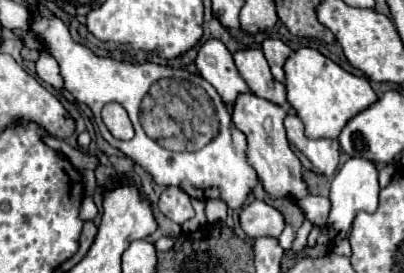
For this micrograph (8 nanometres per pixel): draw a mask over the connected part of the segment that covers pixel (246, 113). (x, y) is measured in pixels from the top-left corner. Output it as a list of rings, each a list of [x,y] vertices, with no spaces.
[[[243,92],[237,96],[233,106],[233,124],[247,136],[247,158],[249,164],[257,170],[261,184],[273,198],[283,198],[293,194],[299,202],[299,206],[305,212],[305,218],[309,216],[329,216],[329,198],[323,196],[309,196],[307,186],[301,180],[301,162],[295,156],[295,152],[289,148],[283,128],[283,118],[287,116],[287,110],[275,102],[267,102],[265,98],[259,98],[251,92]]]

